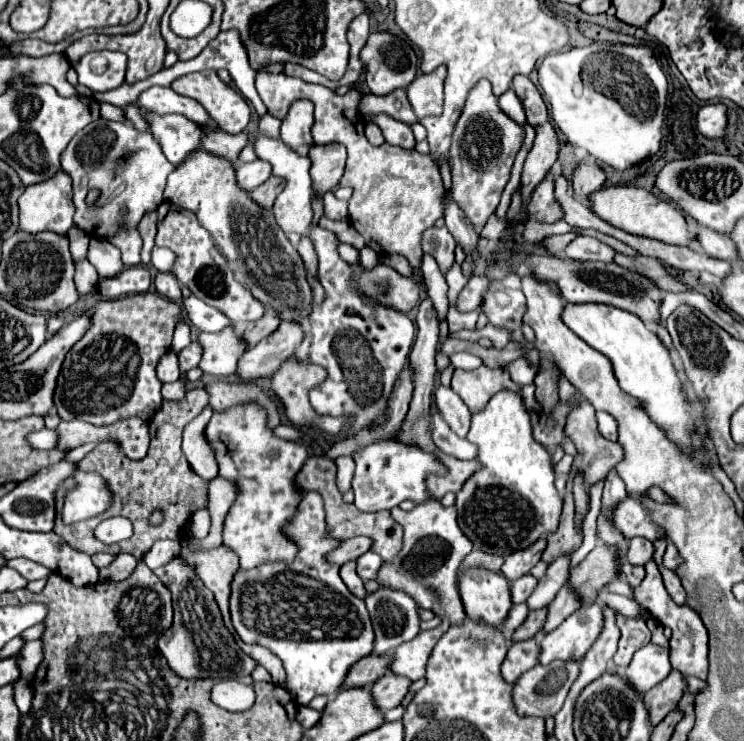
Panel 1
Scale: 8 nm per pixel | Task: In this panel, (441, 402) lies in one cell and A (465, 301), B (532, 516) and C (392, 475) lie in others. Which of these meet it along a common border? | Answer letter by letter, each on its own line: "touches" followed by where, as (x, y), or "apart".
A: apart
B: touches (469, 426)
C: apart

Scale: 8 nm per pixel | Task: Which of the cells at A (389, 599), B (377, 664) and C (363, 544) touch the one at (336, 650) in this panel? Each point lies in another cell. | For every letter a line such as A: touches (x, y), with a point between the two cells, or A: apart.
A: touches (370, 623)
B: touches (350, 668)
C: touches (328, 552)

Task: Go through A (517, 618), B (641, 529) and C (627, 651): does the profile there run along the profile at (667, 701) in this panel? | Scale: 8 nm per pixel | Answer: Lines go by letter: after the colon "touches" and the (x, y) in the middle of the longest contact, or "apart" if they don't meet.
A: apart
B: apart
C: apart

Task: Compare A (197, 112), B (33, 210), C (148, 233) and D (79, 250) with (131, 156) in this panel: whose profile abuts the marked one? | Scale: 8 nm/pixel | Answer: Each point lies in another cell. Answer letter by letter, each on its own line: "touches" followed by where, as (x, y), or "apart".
A: apart
B: touches (71, 195)
C: touches (145, 214)
D: touches (82, 230)

